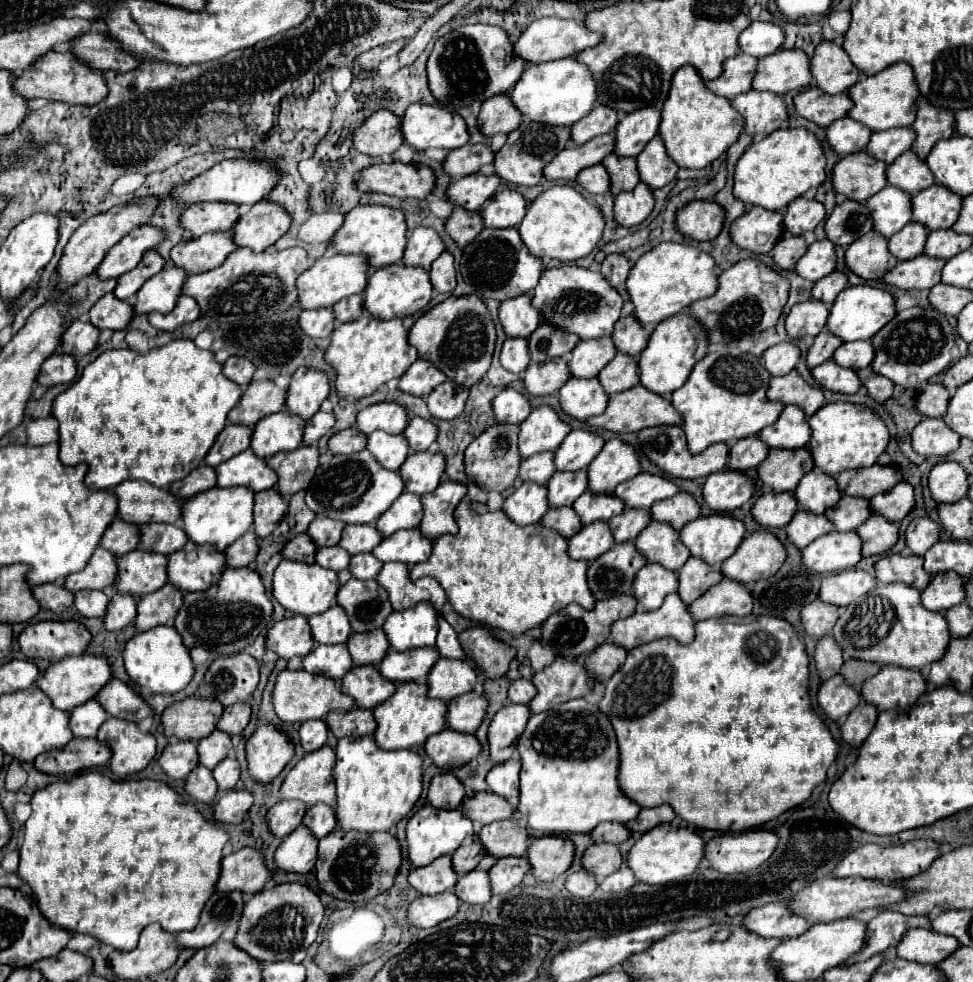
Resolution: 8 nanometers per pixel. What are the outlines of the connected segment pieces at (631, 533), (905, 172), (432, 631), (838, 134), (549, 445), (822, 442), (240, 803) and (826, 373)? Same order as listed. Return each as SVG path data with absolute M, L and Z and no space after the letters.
M625 508L623 514L613 516L609 520L611 532L615 542L627 542L627 540L635 540L639 536L639 532L651 522L651 512L643 510L643 508Z
M907 150L893 164L889 164L887 182L909 194L915 194L917 190L929 188L935 178L929 166L923 160L917 160L917 154L913 150Z
M419 602L415 608L391 612L383 624L393 650L403 652L421 646L433 646L439 630L437 610L431 602Z
M849 116L833 122L827 128L827 138L831 148L837 154L853 154L861 152L871 138L871 130L865 128L865 124L857 124L855 120L849 120Z
M549 406L535 408L519 428L519 452L523 458L545 450L557 450L563 438L571 432L571 426Z
M839 400L825 404L809 418L809 426L813 430L813 438L809 446L813 452L815 466L831 476L843 470L873 466L889 444L889 430L885 422L873 410L853 402Z
M231 790L225 792L219 802L215 804L215 820L217 822L231 822L239 824L243 816L249 812L253 806L253 794L247 790Z
M827 360L821 366L813 368L815 380L833 392L843 392L843 394L855 394L863 384L853 368L843 368L835 360Z

